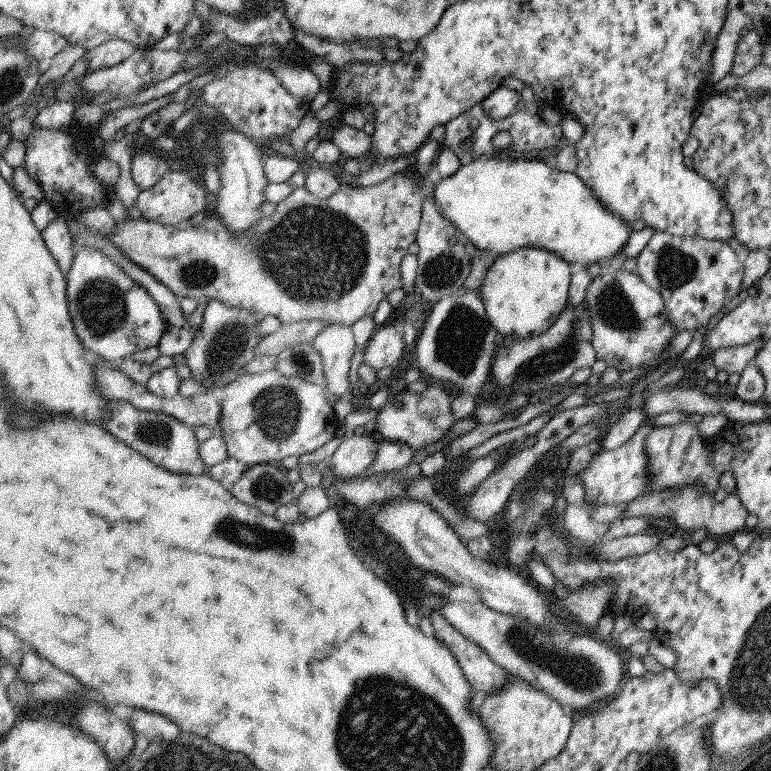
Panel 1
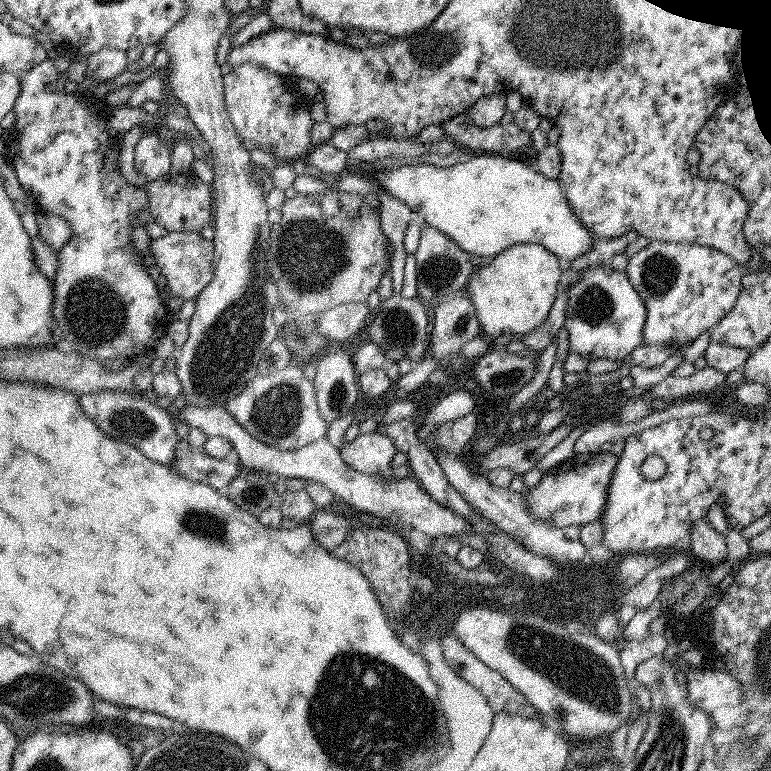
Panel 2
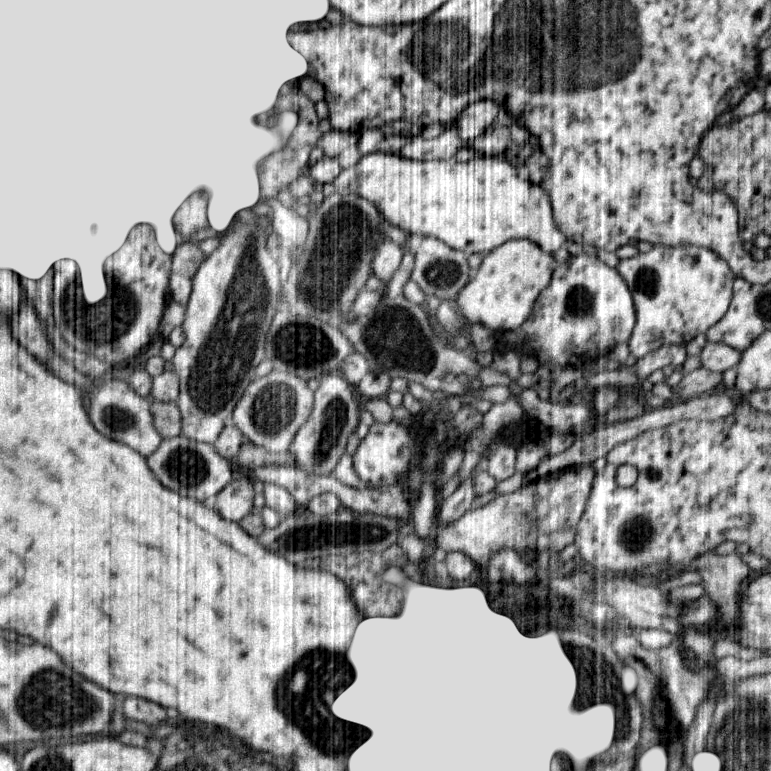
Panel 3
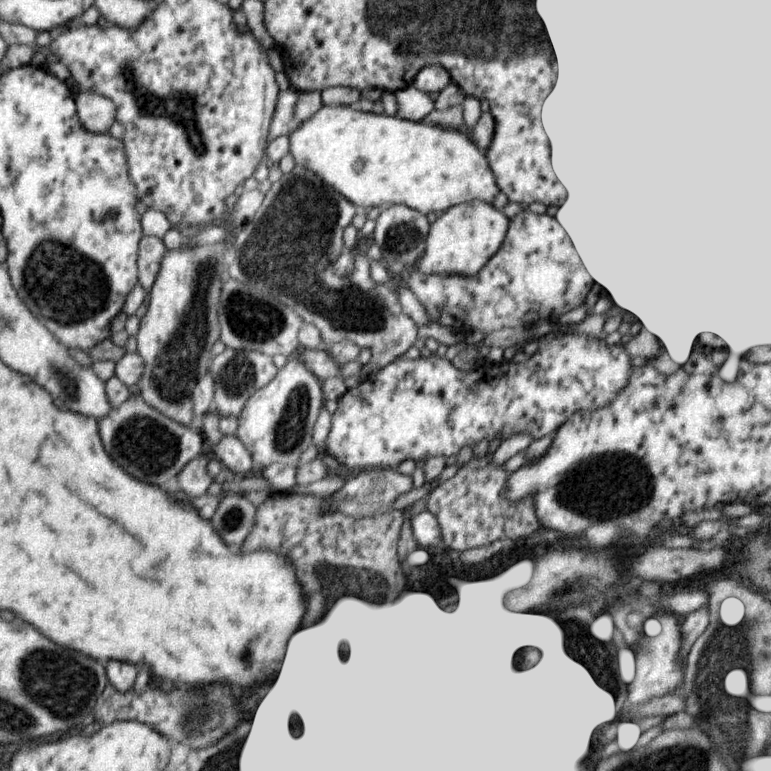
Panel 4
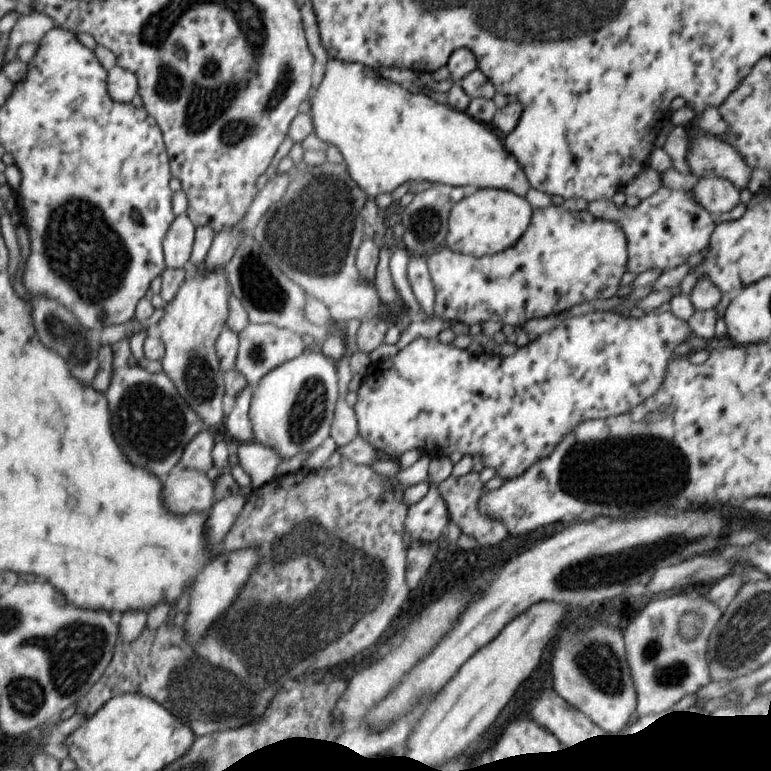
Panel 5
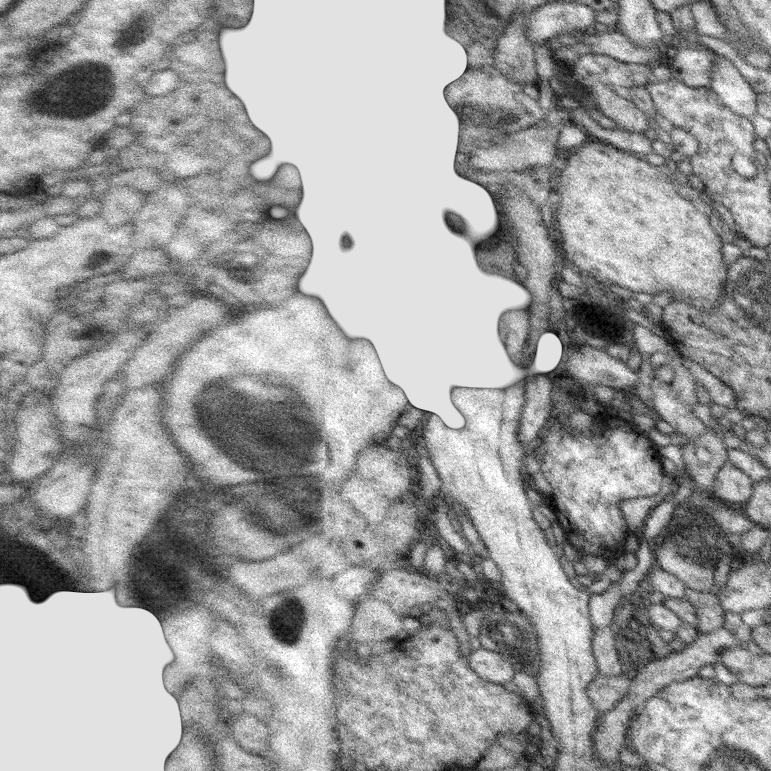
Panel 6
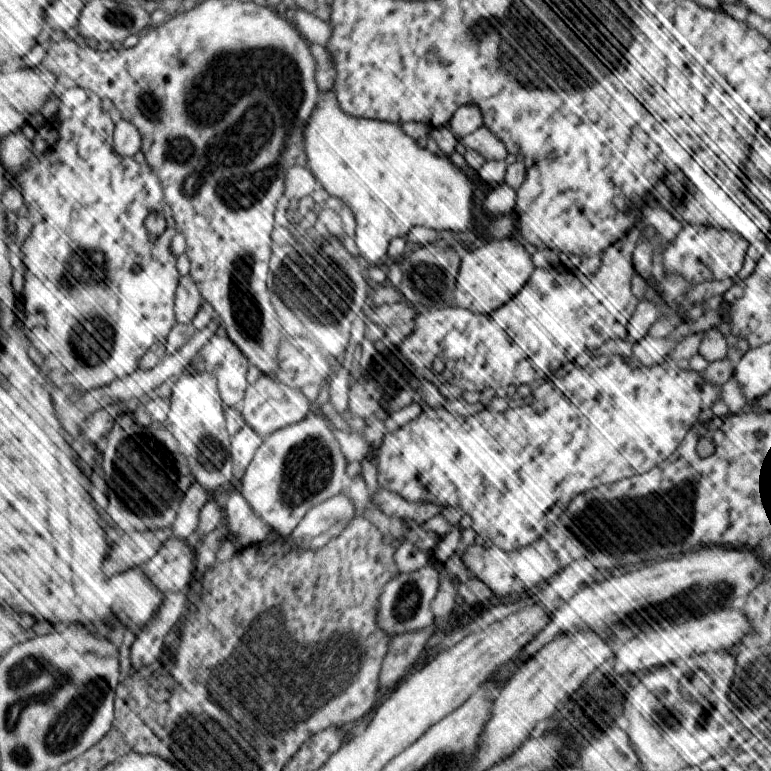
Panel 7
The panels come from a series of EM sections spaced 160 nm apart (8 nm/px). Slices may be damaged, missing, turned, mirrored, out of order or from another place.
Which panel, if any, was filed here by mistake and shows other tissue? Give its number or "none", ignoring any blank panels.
6

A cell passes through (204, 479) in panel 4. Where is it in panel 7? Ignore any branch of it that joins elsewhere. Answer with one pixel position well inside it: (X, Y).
(188, 523)

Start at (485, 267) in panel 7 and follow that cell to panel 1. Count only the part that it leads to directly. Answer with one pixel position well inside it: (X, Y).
(524, 292)

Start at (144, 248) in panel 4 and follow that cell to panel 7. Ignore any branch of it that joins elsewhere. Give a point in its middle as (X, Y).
(189, 298)

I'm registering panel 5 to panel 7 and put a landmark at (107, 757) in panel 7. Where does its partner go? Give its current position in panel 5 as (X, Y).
(102, 704)

